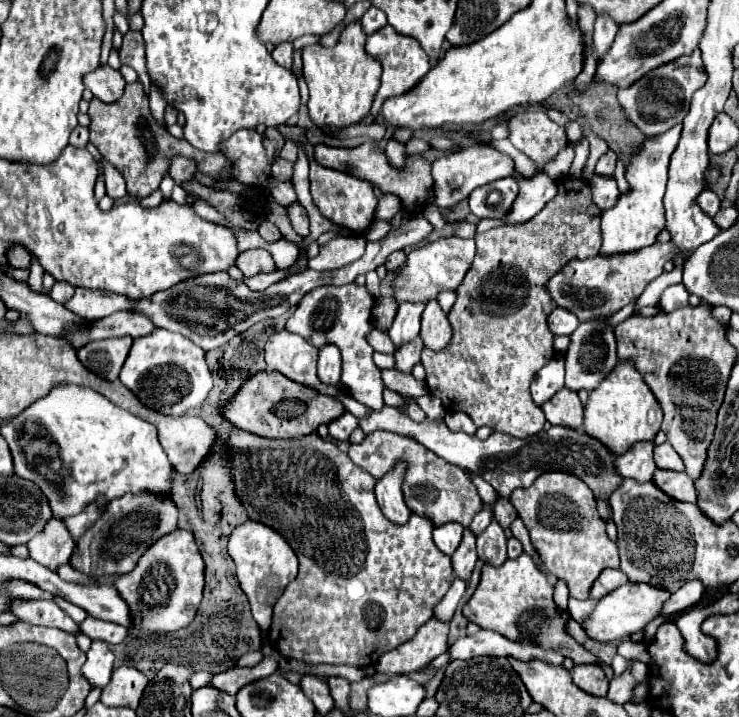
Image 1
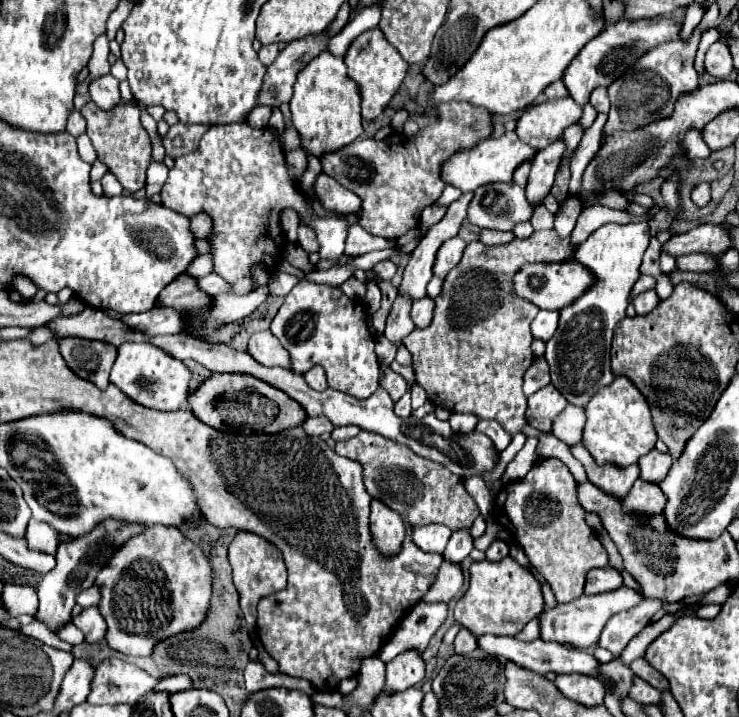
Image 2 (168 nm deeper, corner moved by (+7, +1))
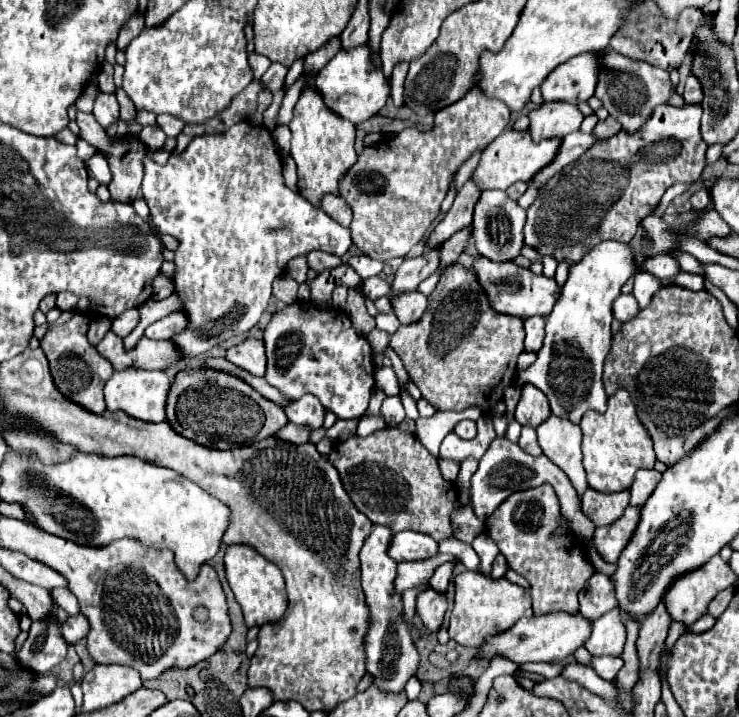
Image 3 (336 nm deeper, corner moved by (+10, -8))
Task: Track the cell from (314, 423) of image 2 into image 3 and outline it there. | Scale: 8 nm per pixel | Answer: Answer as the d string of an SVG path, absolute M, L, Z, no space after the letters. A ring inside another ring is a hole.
M286 424L276 436L284 438L286 442L294 442L294 444L304 444L310 438L310 428L308 426L296 426L296 424Z

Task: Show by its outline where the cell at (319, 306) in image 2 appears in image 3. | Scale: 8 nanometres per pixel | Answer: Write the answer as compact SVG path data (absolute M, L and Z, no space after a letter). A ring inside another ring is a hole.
M294 302L272 316L264 330L264 344L268 356L264 378L286 398L296 400L310 392L344 420L358 418L368 410L374 390L372 346L354 330L344 310Z

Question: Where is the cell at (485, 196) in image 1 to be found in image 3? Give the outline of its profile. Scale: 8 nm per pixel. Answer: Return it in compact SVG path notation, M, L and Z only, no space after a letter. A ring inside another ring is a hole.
M486 190L482 192L480 200L474 208L474 222L472 222L472 238L476 242L476 250L492 258L494 262L506 262L520 254L520 248L524 244L524 222L526 222L526 210L518 206L516 200L508 198L506 192L500 190Z

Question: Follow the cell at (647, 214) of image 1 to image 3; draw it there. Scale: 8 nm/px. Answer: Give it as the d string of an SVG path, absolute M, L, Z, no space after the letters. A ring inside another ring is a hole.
M616 240L596 244L580 262L570 266L562 296L546 322L544 346L536 362L516 376L518 382L530 382L546 394L554 416L578 424L586 410L606 410L608 396L602 384L602 368L612 342L612 304L634 274L636 260L632 246ZM572 342L576 348L572 348Z

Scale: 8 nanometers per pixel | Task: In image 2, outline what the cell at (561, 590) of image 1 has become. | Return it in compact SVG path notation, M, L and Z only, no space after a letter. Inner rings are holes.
M533 619L529 625L525 625L523 631L521 631L521 635L515 635L515 639L521 639L524 642L530 642L535 639L535 635L539 635L539 625L537 625L539 621L537 619Z

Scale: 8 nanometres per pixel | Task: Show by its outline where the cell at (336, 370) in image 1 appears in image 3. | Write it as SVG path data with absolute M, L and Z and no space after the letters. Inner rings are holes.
M304 394L300 400L292 402L292 406L288 406L284 412L292 424L306 424L312 428L320 428L324 420L324 406L314 394Z

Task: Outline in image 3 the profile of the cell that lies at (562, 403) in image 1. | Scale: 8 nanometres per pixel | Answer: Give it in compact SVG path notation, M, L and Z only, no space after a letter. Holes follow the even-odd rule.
M524 384L522 388L522 396L520 402L516 406L516 420L522 426L530 426L536 428L540 422L548 420L550 416L550 404L548 398L532 384Z

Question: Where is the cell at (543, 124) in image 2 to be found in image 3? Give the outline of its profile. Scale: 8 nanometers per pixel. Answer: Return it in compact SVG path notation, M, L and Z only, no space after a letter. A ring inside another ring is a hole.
M544 102L540 108L534 108L530 114L530 136L532 142L548 138L564 138L570 132L580 130L584 114L578 106L568 102Z

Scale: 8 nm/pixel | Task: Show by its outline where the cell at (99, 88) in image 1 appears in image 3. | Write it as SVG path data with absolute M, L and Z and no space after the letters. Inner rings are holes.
M98 92L96 100L94 100L94 110L92 114L96 116L96 120L108 128L112 122L118 120L118 102L114 94L106 94L106 92Z

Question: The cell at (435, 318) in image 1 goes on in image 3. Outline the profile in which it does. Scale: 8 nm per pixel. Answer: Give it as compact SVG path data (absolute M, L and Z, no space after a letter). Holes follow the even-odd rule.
M412 292L412 294L402 294L392 298L392 308L400 324L412 324L422 318L428 304L420 292Z

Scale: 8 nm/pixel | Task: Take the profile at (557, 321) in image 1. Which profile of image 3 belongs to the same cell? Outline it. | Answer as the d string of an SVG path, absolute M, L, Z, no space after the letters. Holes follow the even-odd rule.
M532 316L524 320L524 330L526 330L526 340L524 346L528 352L538 352L542 342L544 342L544 318L542 316Z

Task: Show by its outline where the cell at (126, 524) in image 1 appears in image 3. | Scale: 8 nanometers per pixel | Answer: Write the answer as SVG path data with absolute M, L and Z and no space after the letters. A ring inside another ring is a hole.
M52 600L52 616L48 620L34 620L28 632L28 640L24 642L22 650L16 652L22 666L38 674L50 672L50 668L62 662L66 656L68 644L60 634L62 626L56 620L58 610L60 606L56 604L56 600Z

